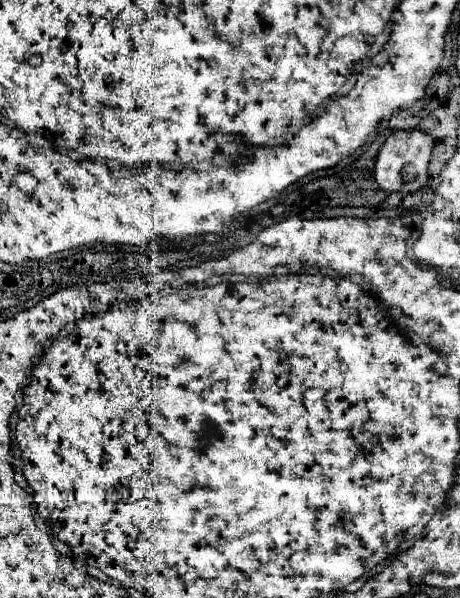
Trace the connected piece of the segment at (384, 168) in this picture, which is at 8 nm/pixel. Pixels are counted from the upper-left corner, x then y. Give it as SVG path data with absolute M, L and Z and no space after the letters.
M393 131L393 135L383 143L375 161L375 181L381 191L387 193L415 193L427 185L429 173L427 167L431 163L433 153L433 137L425 131Z

